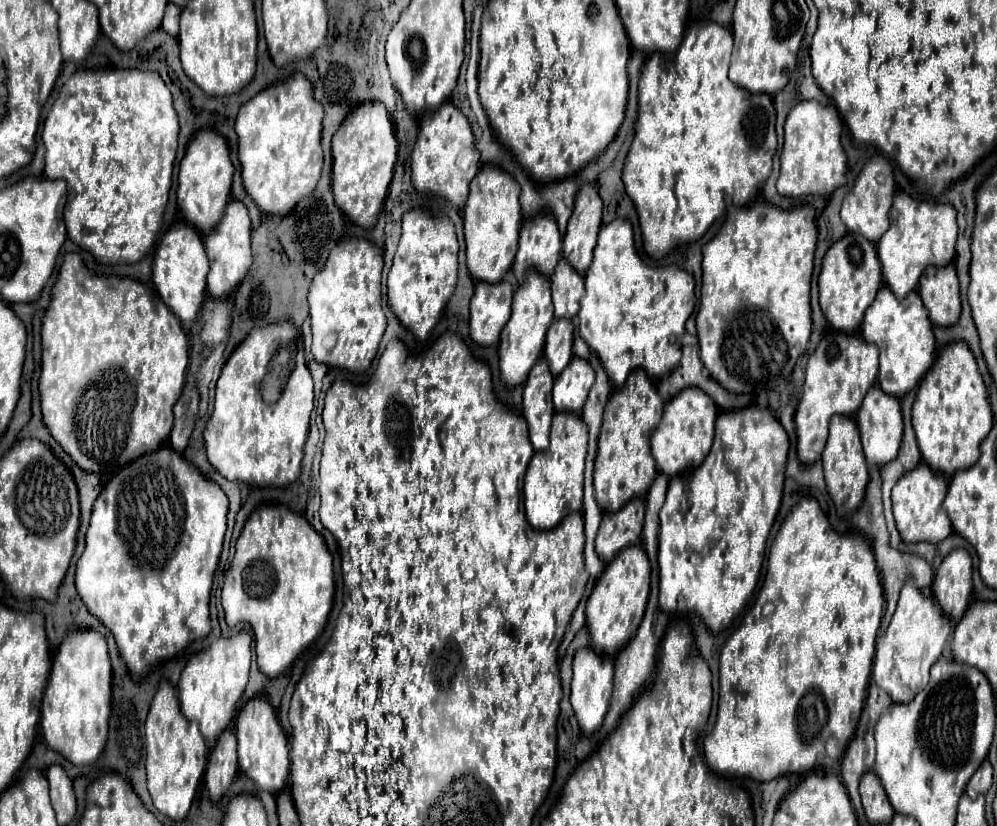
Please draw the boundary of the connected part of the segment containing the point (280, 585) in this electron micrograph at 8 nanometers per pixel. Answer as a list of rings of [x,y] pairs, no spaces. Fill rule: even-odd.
[[[259,506],[253,510],[241,530],[241,536],[237,538],[231,568],[225,572],[221,604],[229,628],[235,628],[237,624],[251,626],[255,634],[257,664],[263,674],[277,678],[323,632],[327,616],[333,608],[333,592],[333,558],[327,552],[323,538],[311,528],[311,524],[287,506]]]

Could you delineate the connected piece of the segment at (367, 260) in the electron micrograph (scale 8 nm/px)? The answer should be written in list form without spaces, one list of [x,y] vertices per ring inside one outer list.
[[[345,238],[331,250],[327,266],[313,278],[309,288],[311,308],[311,352],[317,362],[365,372],[379,348],[385,332],[385,312],[381,304],[383,252],[363,238]]]

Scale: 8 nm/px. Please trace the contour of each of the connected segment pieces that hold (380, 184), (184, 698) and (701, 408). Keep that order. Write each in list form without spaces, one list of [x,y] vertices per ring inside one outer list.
[[[381,102],[357,106],[333,138],[333,196],[335,204],[359,226],[373,228],[383,210],[385,196],[397,162],[397,138],[391,116]]]
[[[239,632],[239,636],[215,640],[205,652],[195,654],[181,672],[179,680],[181,714],[187,720],[195,720],[199,724],[199,732],[203,734],[209,746],[213,746],[217,738],[231,726],[235,704],[239,702],[249,682],[249,664],[251,636],[247,632]]]
[[[683,390],[671,402],[665,404],[665,414],[651,434],[651,452],[657,460],[659,472],[669,478],[679,476],[685,470],[695,470],[703,458],[709,454],[713,444],[713,424],[719,414],[719,408],[703,390]]]

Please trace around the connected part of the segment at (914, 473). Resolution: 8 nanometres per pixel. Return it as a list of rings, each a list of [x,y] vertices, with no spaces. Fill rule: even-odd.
[[[921,462],[911,472],[903,474],[899,482],[893,486],[893,514],[897,522],[897,530],[901,534],[903,542],[915,544],[915,542],[929,542],[939,544],[945,540],[953,528],[947,512],[943,510],[943,498],[947,494],[947,480],[943,474]]]

